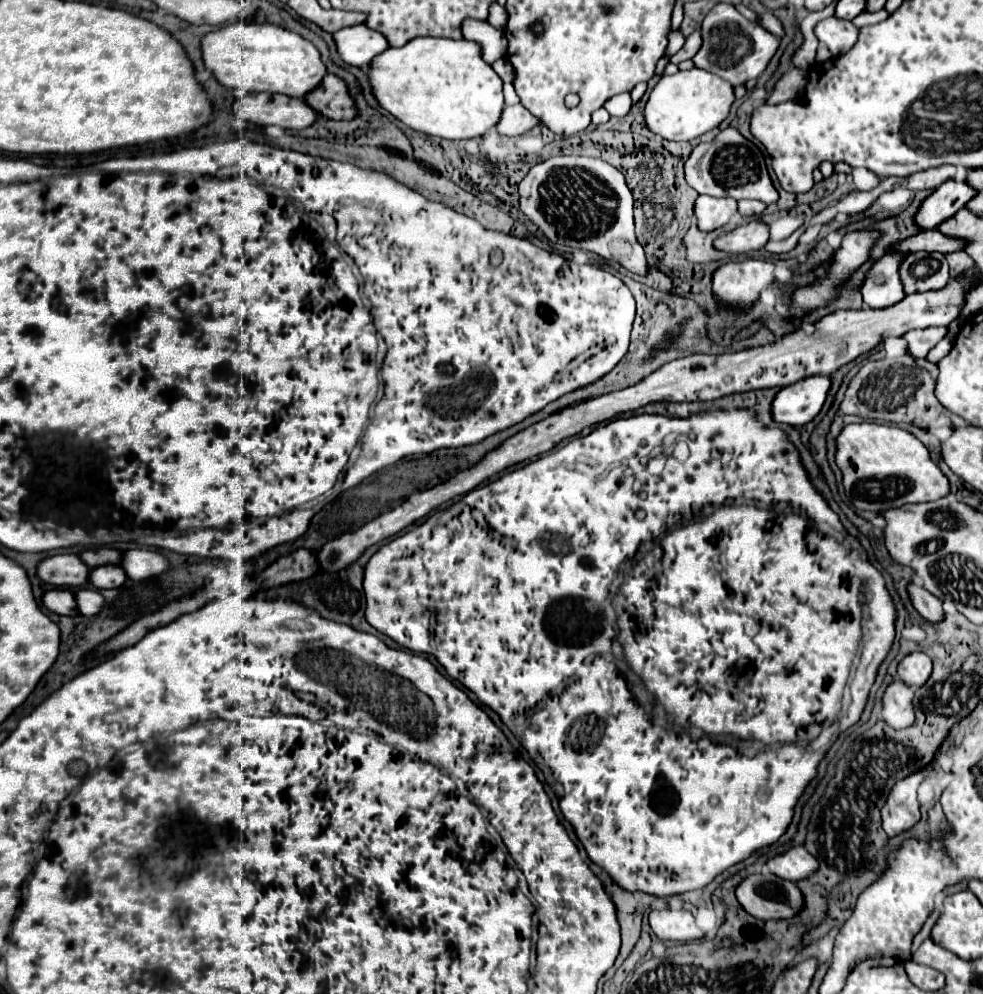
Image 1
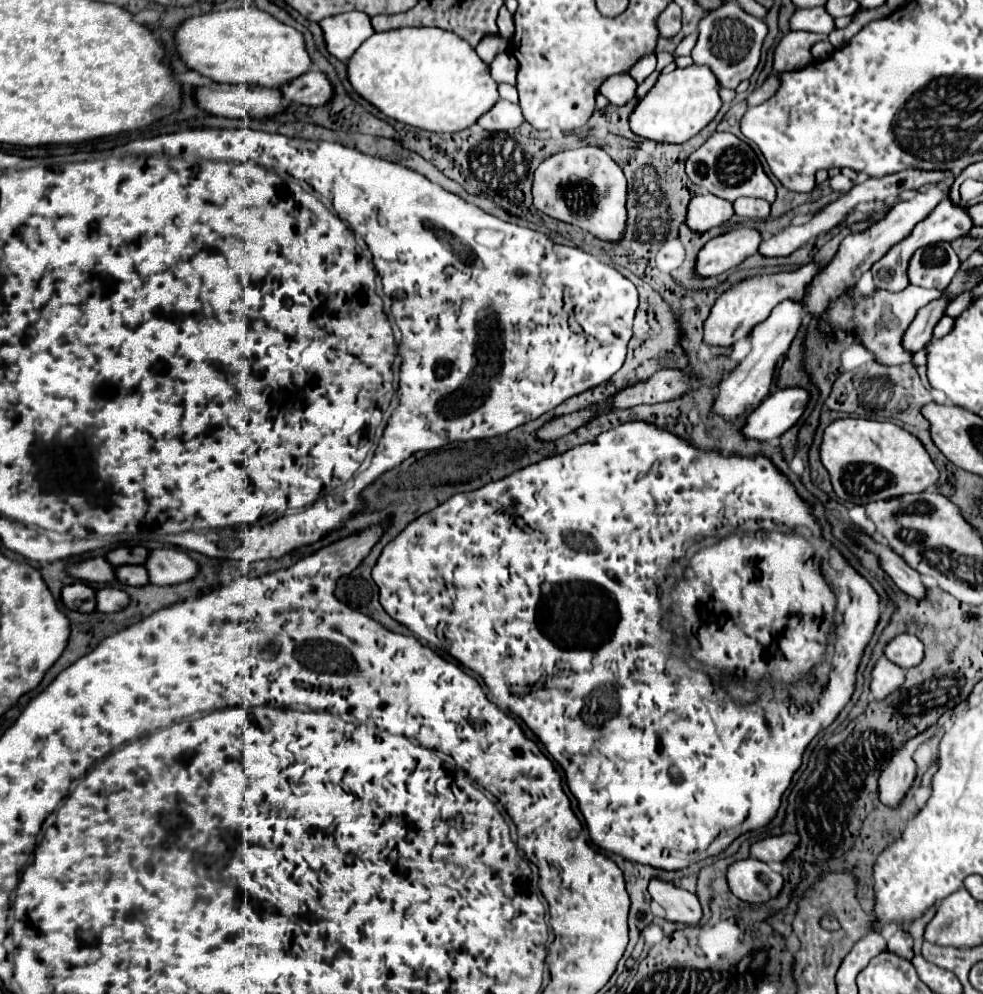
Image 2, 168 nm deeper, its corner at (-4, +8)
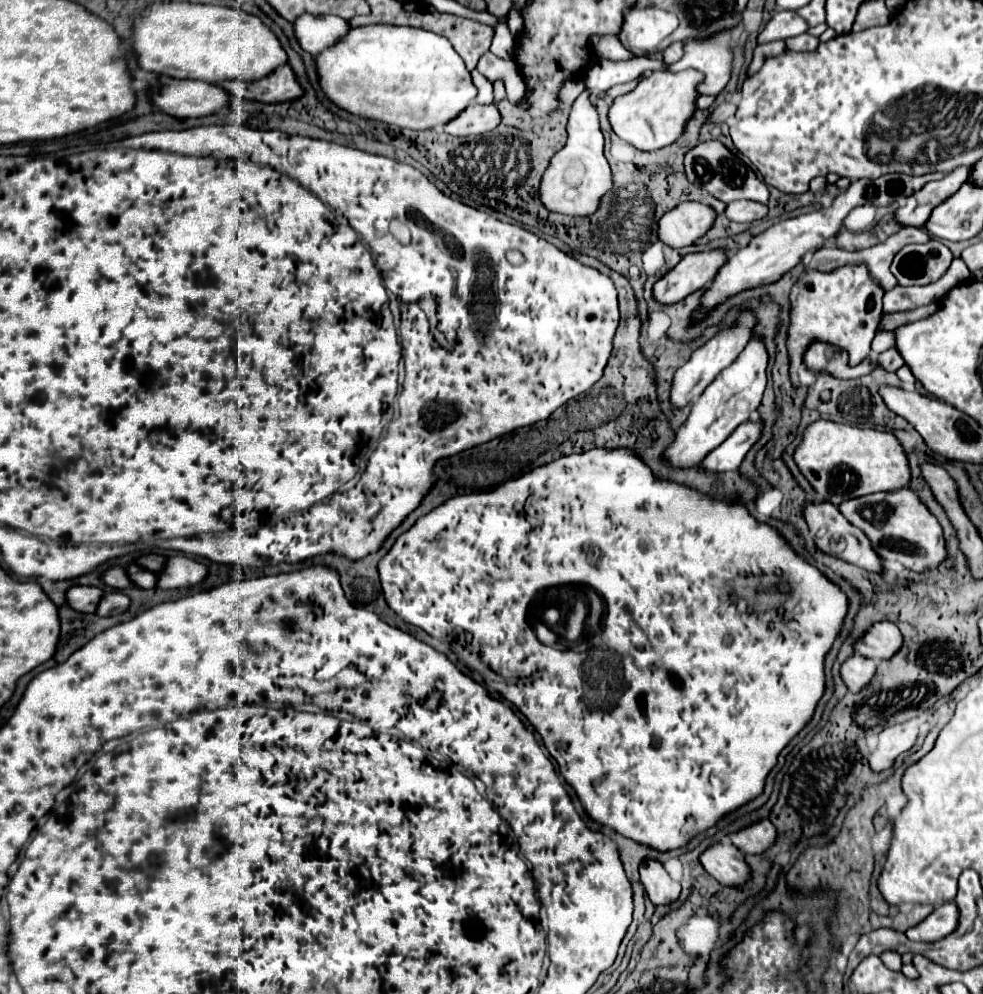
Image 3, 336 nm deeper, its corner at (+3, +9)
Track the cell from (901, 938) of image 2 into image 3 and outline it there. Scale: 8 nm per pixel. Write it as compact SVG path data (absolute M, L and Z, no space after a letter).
M944 903L936 907L922 923L916 927L910 927L906 931L906 937L910 941L936 941L942 939L944 935L950 935L956 929L958 923L958 907L954 903Z

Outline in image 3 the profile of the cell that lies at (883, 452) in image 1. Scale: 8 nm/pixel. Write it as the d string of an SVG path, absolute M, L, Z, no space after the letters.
M814 421L806 427L802 441L794 451L794 463L814 491L832 505L878 491L902 489L910 481L908 459L892 433L860 429L834 421Z

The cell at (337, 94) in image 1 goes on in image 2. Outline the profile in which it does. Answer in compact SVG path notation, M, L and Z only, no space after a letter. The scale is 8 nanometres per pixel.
M311 70L307 76L299 76L295 84L281 88L285 102L297 102L305 106L325 106L333 98L333 84L321 70Z

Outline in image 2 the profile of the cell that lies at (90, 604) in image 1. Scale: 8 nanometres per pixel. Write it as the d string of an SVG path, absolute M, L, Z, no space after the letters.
M101 588L97 590L97 610L101 612L119 612L129 604L129 596L119 588Z

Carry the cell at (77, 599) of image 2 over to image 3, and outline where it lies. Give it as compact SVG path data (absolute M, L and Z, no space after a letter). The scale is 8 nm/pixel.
M72 587L68 591L68 605L80 613L94 613L102 595L98 587Z

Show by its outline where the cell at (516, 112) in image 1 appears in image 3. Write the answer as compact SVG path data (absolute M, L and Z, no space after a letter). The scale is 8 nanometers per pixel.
M468 105L456 119L444 125L444 133L454 137L466 137L466 135L480 135L494 131L500 123L500 113L496 105Z

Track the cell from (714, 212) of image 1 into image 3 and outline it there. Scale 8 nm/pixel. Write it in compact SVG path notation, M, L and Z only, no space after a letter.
M682 203L676 209L662 215L658 221L658 239L672 247L688 247L694 245L706 231L712 227L716 213L706 203Z

